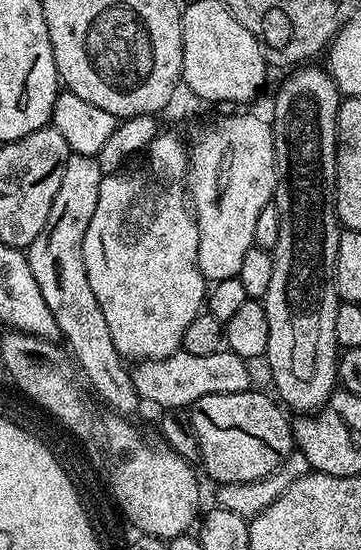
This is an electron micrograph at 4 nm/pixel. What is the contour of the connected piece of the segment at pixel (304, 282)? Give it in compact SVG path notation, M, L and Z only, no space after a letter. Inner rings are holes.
M303 65L292 70L291 75L279 87L279 92L275 95L275 119L273 118L273 130L275 132L275 164L277 165L277 185L275 186L274 204L279 211L281 221L281 234L277 237L277 245L271 256L272 276L269 282L267 295L261 300L265 313L269 317L269 345L265 356L265 364L271 370L271 379L275 382L274 394L278 402L284 408L295 413L314 413L322 407L324 401L331 396L331 392L336 390L337 376L339 373L339 355L337 354L337 344L333 337L333 325L337 318L337 309L340 305L340 297L335 291L335 258L337 257L337 245L339 244L339 232L341 224L335 215L335 126L337 125L337 113L341 96L339 86L331 79L330 74L322 66Z

